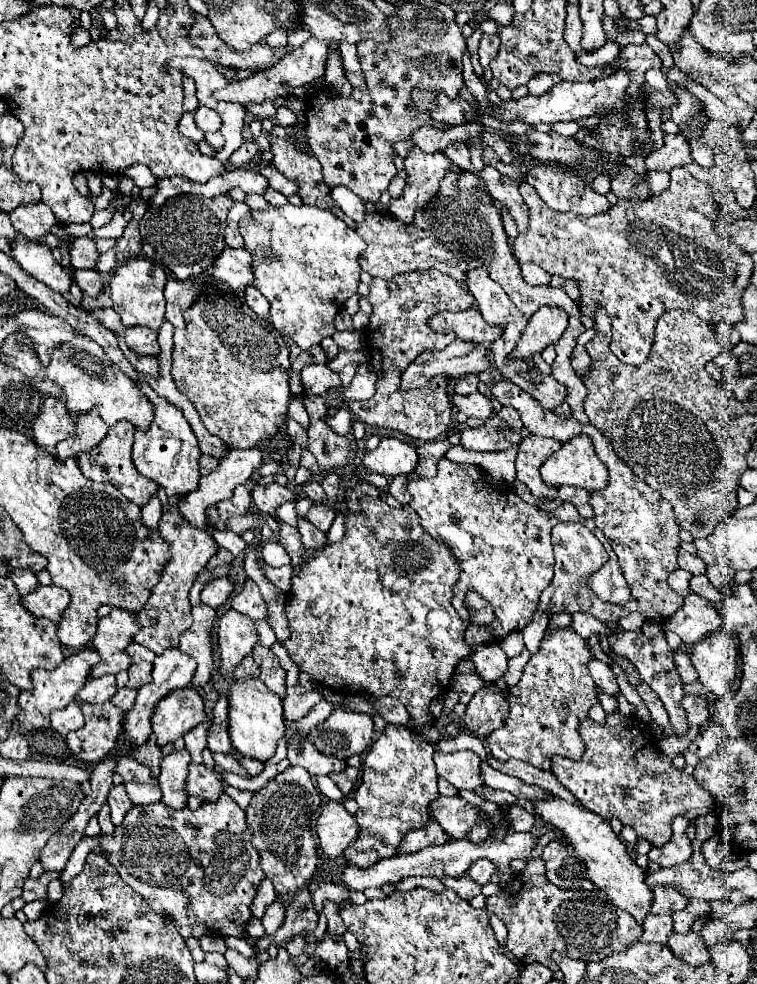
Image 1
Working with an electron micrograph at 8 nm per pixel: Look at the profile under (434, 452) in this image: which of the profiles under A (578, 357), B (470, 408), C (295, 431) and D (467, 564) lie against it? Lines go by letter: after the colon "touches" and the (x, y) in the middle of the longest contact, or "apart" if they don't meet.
A: apart
B: apart
C: apart
D: touches (436, 471)

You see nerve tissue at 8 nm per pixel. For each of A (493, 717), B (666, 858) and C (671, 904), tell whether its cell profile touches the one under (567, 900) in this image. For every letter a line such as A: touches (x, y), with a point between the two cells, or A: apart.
A: apart
B: apart
C: apart

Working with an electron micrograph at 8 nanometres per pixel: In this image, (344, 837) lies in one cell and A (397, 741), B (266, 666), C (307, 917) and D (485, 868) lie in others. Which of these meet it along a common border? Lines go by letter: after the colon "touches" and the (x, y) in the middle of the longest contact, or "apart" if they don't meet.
A: touches (357, 834)
B: apart
C: apart
D: apart

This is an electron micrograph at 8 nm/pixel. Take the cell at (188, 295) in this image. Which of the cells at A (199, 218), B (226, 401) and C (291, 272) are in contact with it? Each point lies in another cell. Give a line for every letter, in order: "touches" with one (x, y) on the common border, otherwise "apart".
A: touches (187, 278)
B: touches (190, 307)
C: apart

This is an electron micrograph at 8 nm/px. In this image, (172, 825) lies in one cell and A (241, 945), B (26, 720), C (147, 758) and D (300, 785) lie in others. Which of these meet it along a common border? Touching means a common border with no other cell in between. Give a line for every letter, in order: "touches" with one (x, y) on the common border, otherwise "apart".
A: touches (235, 935)
B: apart
C: apart
D: touches (253, 844)

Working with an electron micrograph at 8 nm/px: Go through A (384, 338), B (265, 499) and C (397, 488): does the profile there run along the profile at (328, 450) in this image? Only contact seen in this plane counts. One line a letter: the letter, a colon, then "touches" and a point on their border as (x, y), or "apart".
A: apart
B: apart
C: apart

